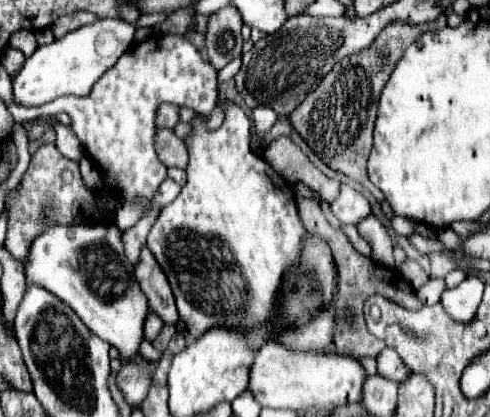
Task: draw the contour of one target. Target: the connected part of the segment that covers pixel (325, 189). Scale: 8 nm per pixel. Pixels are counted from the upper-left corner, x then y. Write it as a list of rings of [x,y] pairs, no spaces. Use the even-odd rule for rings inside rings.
[[[278,137],[274,139],[266,151],[264,159],[280,173],[284,179],[296,179],[304,181],[308,187],[312,187],[318,195],[322,195],[326,201],[336,199],[340,181],[326,177],[322,171],[318,171],[310,159],[302,153],[298,145],[290,137]]]

